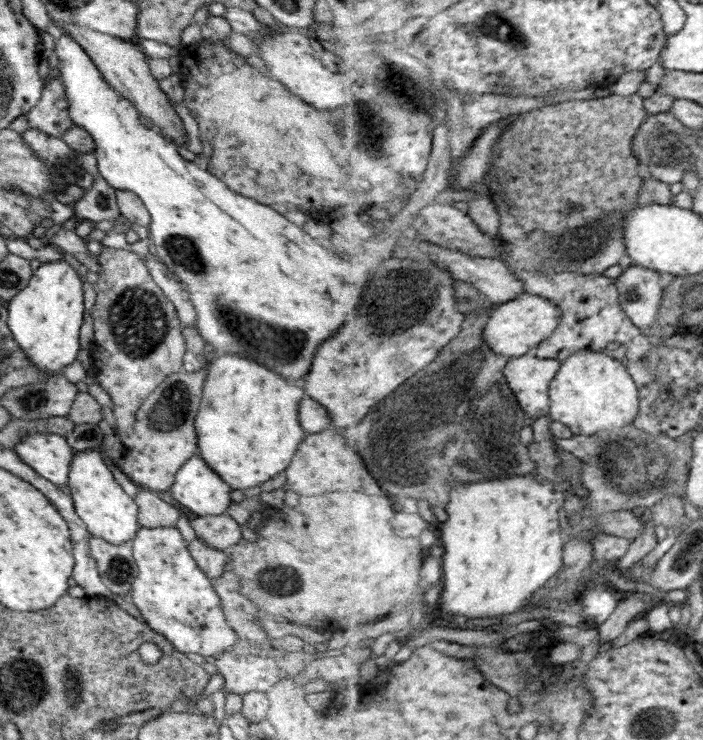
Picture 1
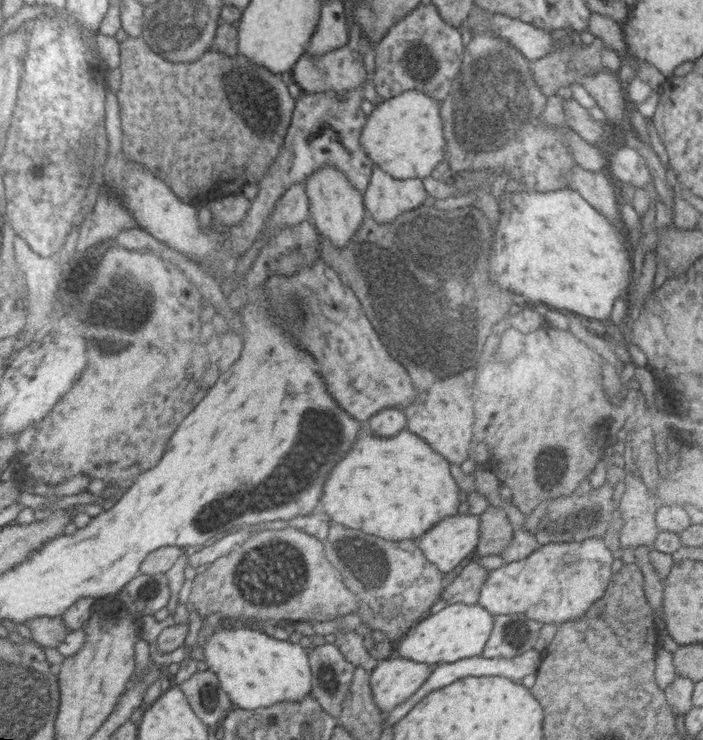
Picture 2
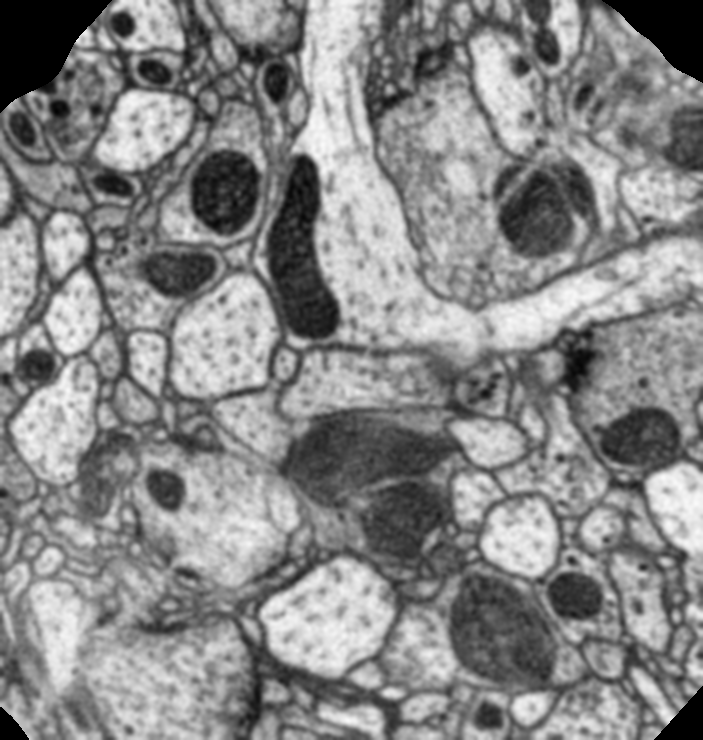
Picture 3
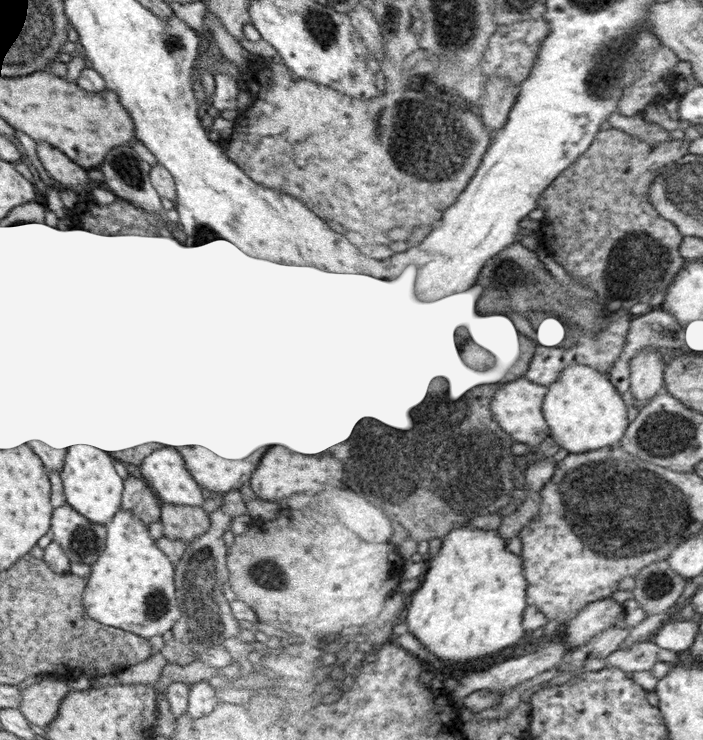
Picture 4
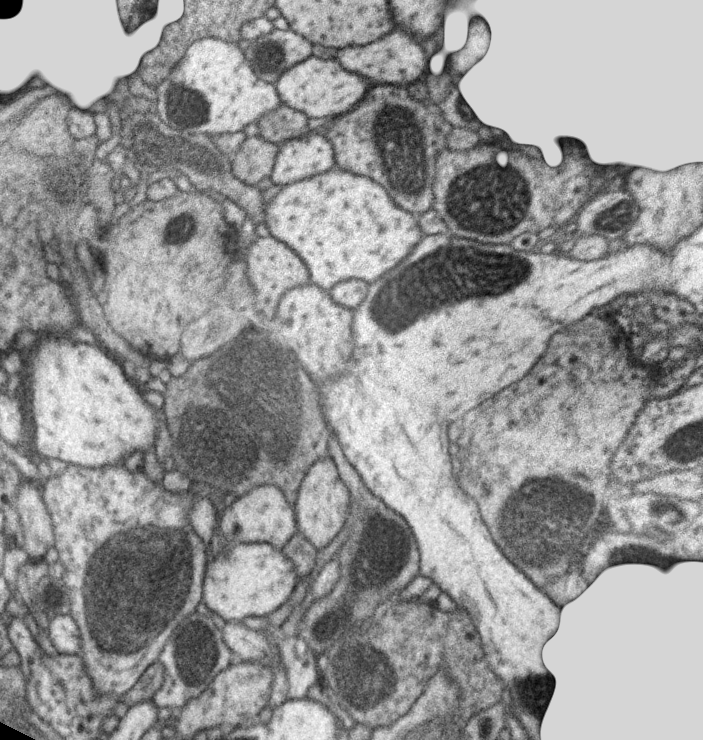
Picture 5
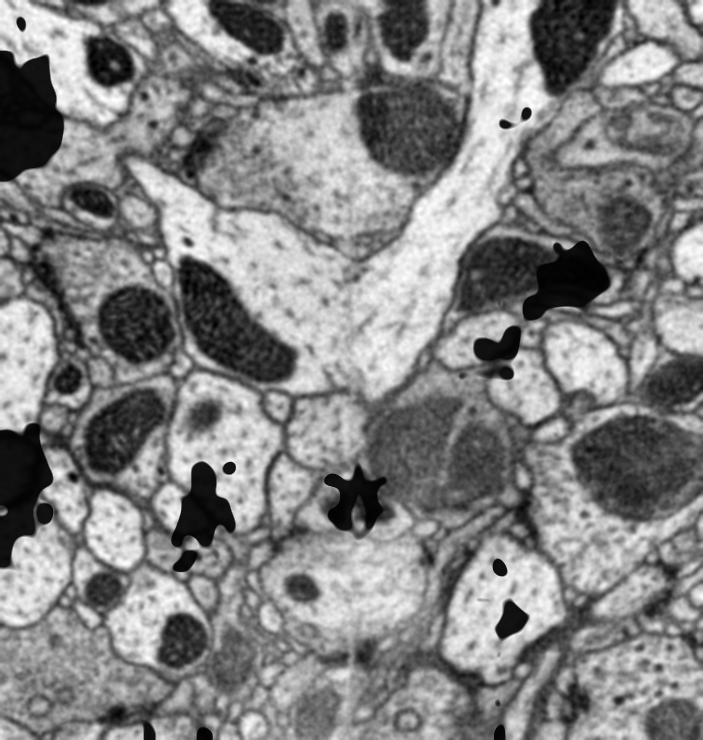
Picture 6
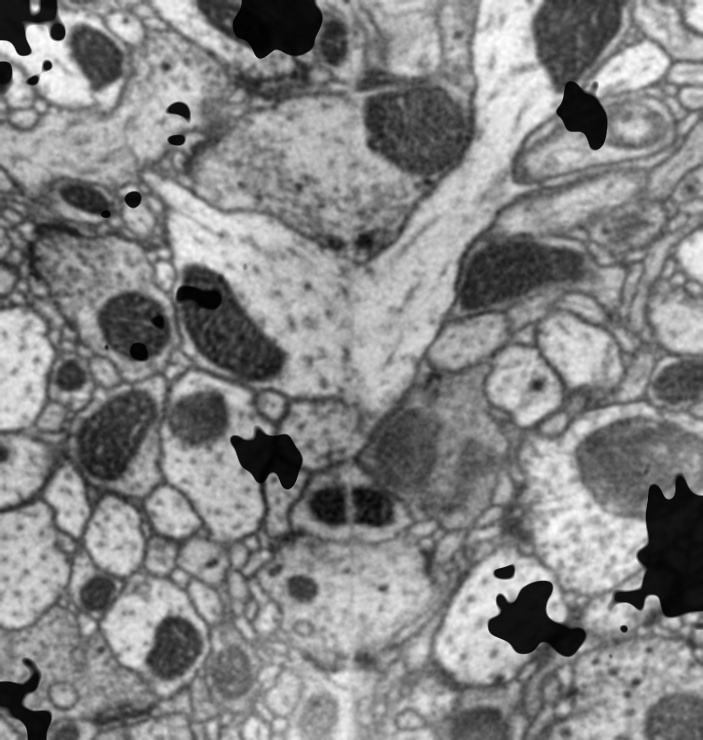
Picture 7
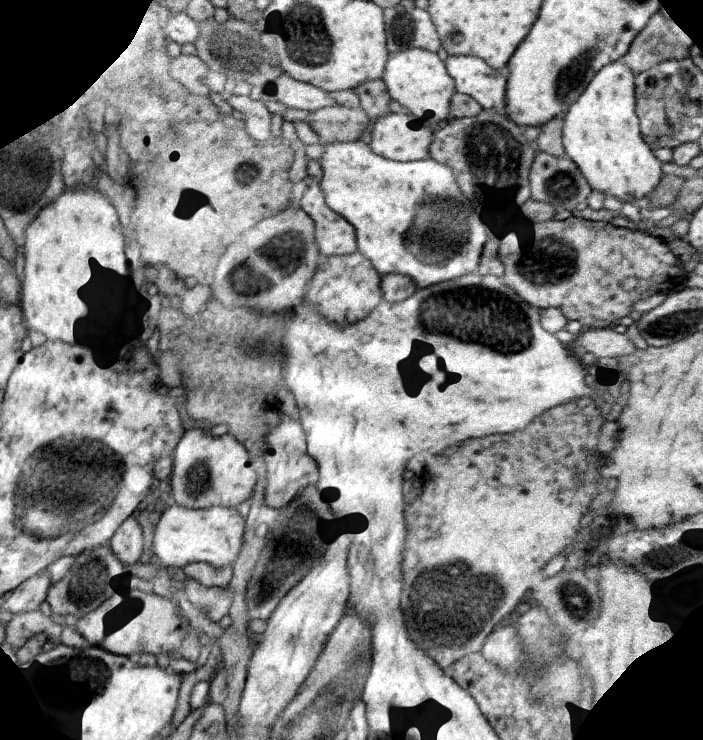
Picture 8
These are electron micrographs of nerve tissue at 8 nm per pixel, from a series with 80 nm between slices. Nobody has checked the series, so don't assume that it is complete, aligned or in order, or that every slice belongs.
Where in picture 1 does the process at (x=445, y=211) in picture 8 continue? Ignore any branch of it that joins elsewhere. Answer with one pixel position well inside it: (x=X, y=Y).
(x=248, y=428)

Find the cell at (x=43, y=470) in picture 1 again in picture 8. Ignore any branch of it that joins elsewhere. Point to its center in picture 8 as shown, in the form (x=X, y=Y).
(x=472, y=78)

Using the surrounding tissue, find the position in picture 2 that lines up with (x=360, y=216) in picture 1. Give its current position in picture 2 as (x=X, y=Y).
(x=201, y=338)

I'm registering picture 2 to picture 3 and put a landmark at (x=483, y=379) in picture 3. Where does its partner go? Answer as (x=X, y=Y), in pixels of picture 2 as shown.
(x=287, y=255)

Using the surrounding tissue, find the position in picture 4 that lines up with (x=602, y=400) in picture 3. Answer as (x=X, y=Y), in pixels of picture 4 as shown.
(x=577, y=258)

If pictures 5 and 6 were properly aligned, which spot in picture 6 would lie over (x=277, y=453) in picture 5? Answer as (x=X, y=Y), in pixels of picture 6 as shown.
(x=459, y=400)

